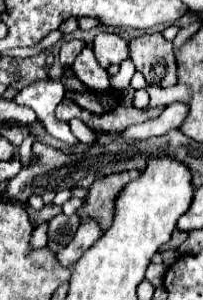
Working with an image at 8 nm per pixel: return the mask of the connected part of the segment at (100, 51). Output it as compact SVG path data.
M99 32L93 40L93 52L103 68L121 64L129 58L129 42L113 32Z

